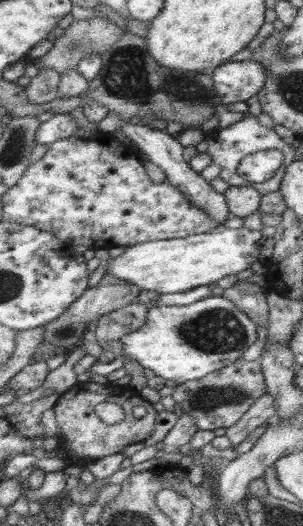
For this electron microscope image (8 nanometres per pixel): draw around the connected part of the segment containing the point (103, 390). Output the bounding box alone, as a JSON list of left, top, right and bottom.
[51,381,157,468]

